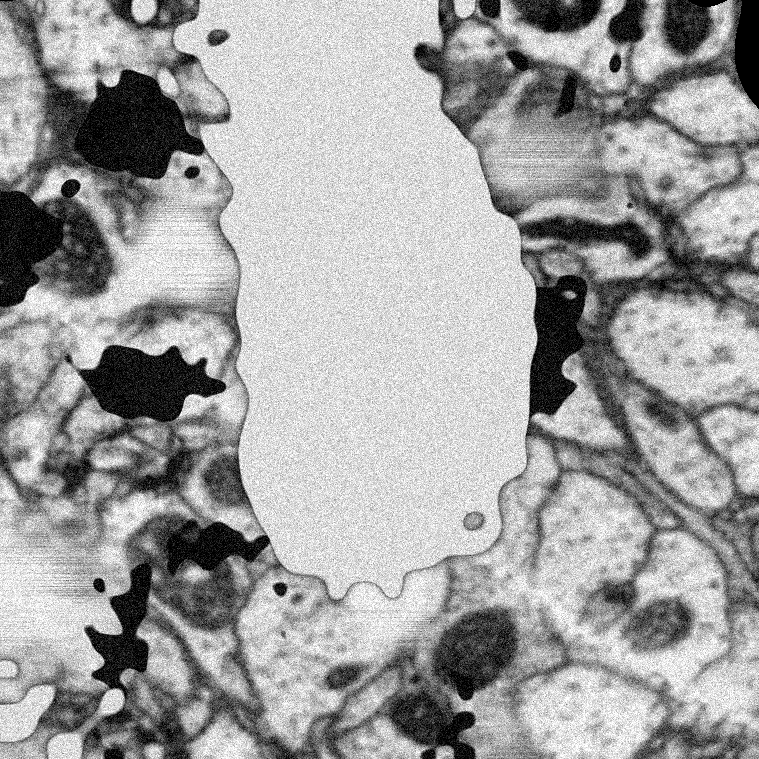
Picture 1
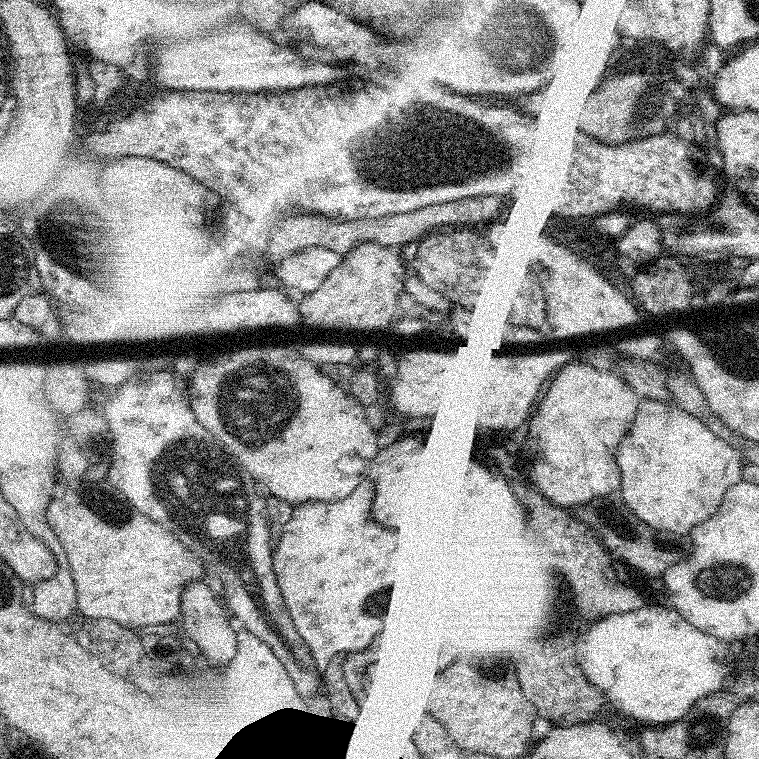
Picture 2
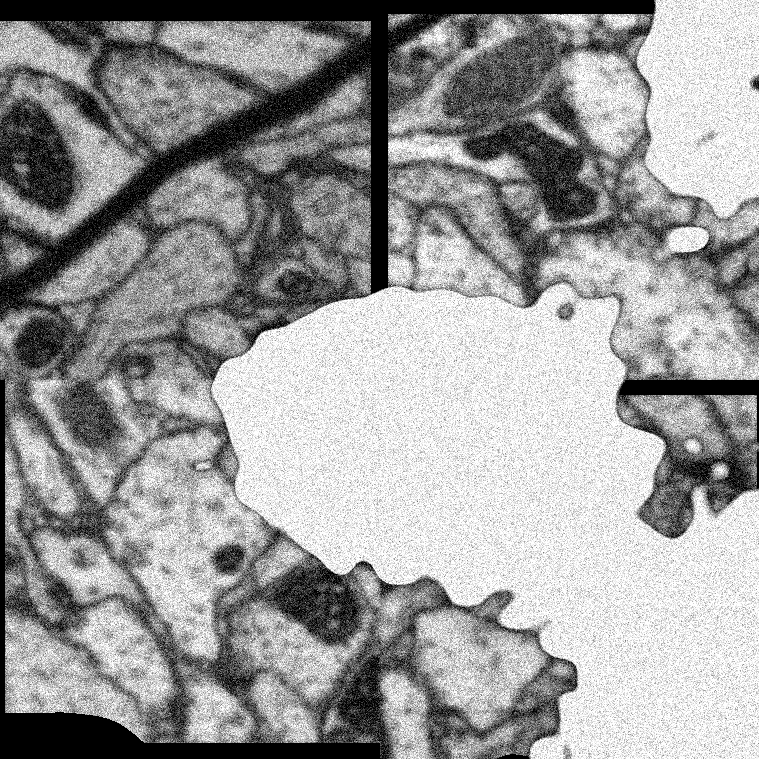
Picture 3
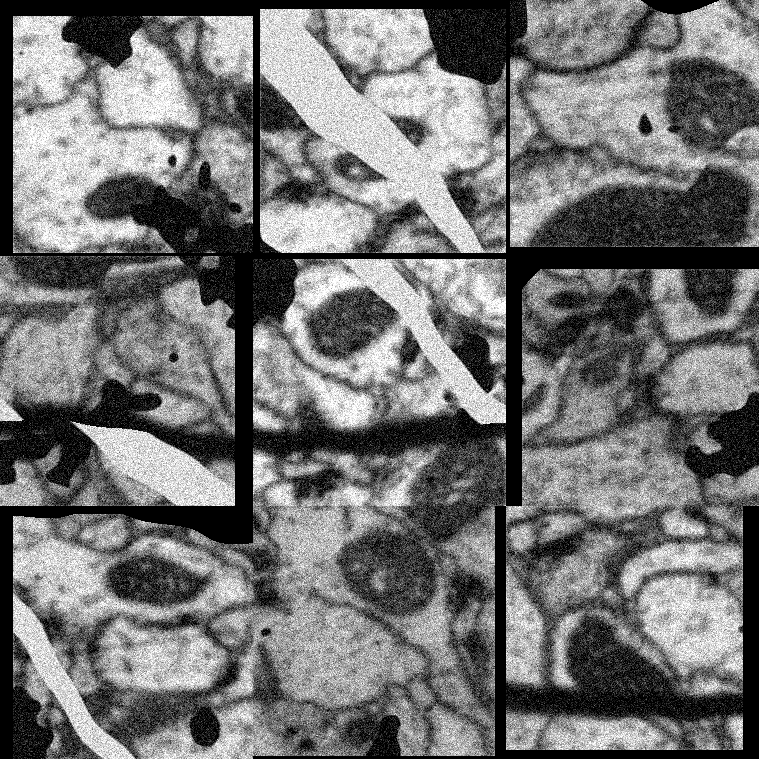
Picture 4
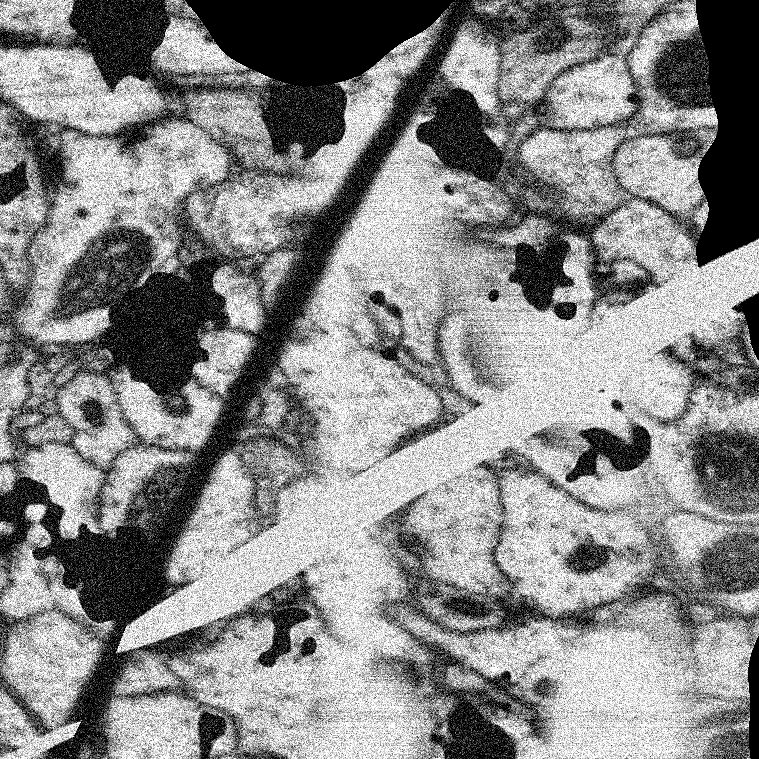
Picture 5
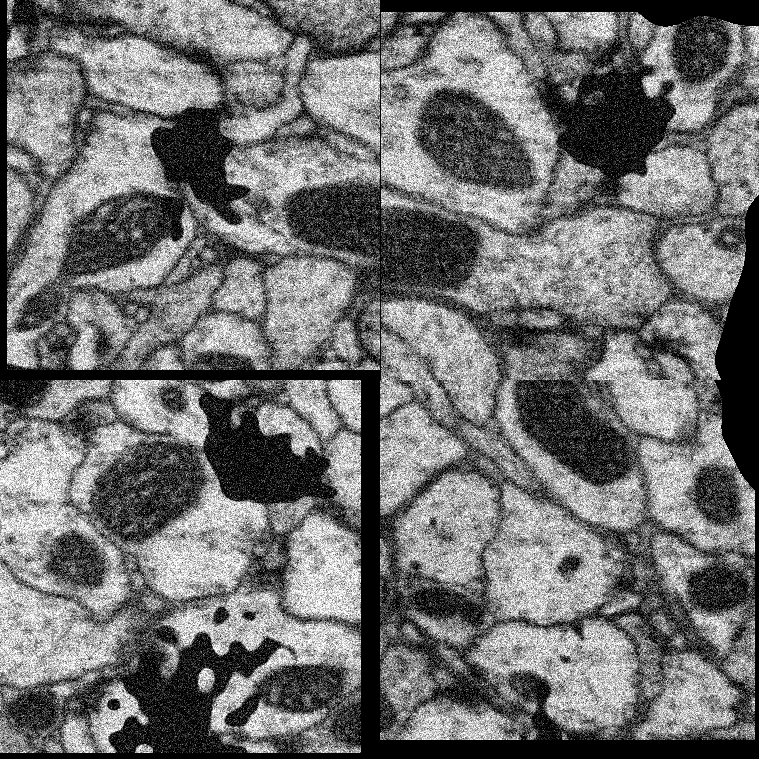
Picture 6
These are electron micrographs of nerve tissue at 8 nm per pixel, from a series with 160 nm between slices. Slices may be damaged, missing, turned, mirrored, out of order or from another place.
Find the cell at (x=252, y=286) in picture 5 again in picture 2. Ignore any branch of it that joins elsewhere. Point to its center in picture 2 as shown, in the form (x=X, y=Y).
(x=309, y=269)

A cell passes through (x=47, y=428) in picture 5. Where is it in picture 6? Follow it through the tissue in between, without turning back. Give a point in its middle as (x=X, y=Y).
(x=174, y=308)

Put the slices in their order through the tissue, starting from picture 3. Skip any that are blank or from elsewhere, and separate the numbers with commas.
3, 1, 2, 4, 6, 5

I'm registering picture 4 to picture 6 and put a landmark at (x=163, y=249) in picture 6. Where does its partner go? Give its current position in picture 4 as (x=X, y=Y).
(x=400, y=346)

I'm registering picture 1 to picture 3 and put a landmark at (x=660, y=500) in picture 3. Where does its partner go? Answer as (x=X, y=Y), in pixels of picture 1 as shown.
(x=735, y=537)

